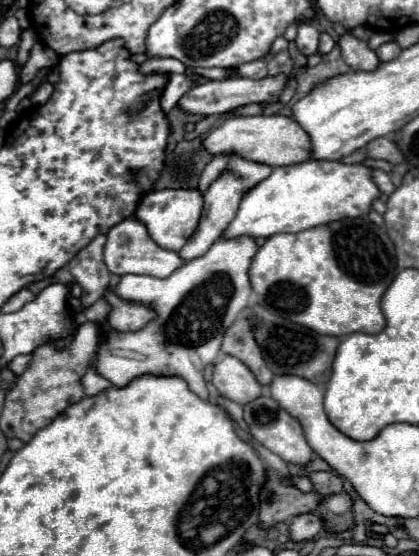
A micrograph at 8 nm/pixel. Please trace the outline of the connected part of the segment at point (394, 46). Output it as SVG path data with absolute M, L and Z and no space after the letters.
M396 41L384 43L380 49L376 49L376 55L378 55L382 61L392 61L392 59L396 59L400 53L402 53L402 47L400 47Z

